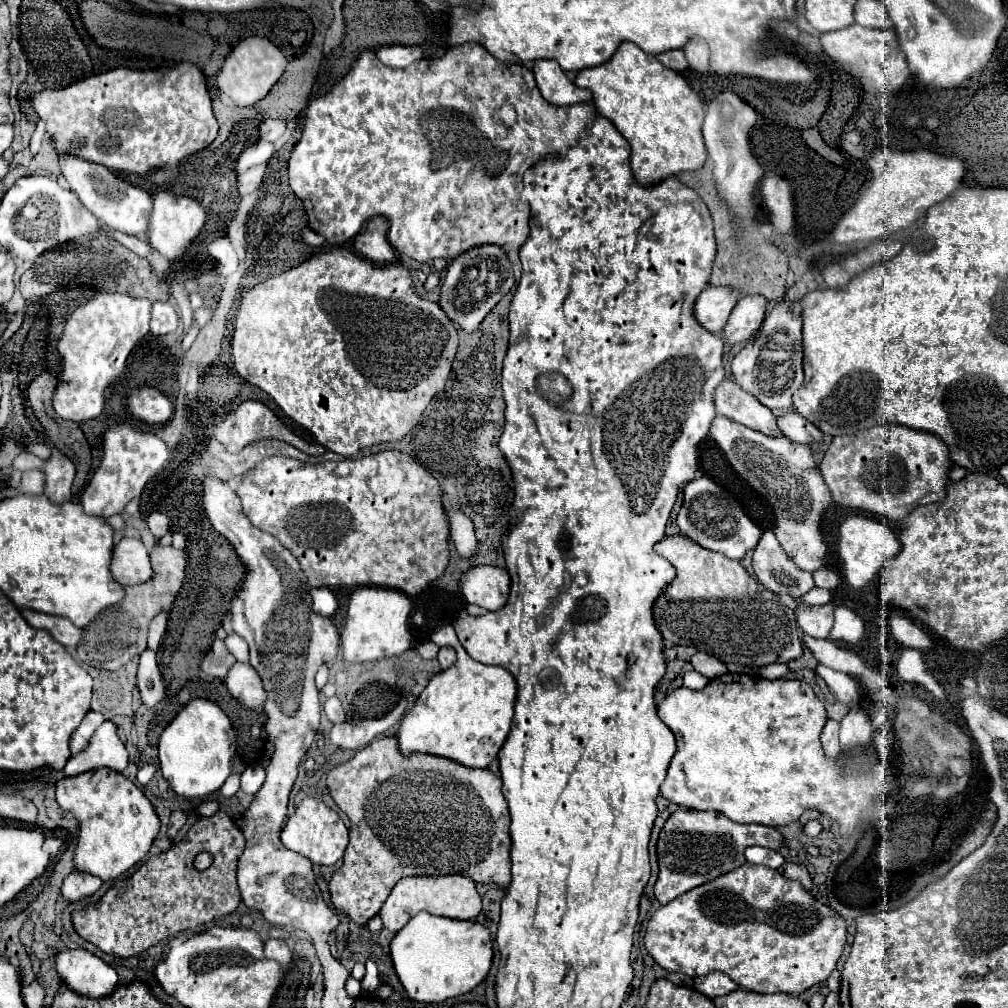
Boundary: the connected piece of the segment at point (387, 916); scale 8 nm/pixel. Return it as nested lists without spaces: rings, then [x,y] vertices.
[[[411,876],[401,878],[395,884],[379,916],[383,920],[383,926],[395,934],[421,910],[455,920],[473,920],[481,912],[481,896],[475,890],[475,882],[467,876]]]

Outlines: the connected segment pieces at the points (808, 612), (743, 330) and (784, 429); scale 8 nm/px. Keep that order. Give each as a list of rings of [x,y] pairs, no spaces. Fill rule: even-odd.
[[[801,598],[793,600],[799,628],[813,638],[827,638],[833,628],[833,606],[805,606]]]
[[[745,296],[733,308],[727,324],[721,330],[721,338],[729,346],[747,342],[761,326],[765,316],[767,300],[763,296]]]
[[[795,410],[777,416],[777,426],[779,426],[781,434],[793,442],[811,444],[811,442],[817,442],[823,438],[823,432],[819,432],[819,428],[815,428],[809,420],[799,416]]]

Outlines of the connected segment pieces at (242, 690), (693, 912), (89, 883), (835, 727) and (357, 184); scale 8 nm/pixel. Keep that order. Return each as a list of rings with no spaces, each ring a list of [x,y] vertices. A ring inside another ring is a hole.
[[[235,662],[231,666],[225,684],[230,694],[251,710],[259,710],[265,700],[265,690],[259,674],[251,668],[251,664]]]
[[[743,864],[683,896],[661,906],[647,922],[645,948],[667,972],[681,972],[691,978],[721,970],[745,990],[761,994],[801,994],[825,982],[835,970],[847,942],[847,922],[833,908],[819,902],[799,882],[781,876],[765,866]]]
[[[71,872],[65,880],[63,880],[63,886],[61,886],[61,894],[67,896],[71,902],[73,900],[79,900],[83,896],[91,896],[93,892],[97,892],[101,888],[101,880],[91,876],[91,874],[85,874],[85,872]]]
[[[827,720],[823,732],[821,732],[821,742],[823,742],[823,748],[829,756],[837,756],[841,752],[841,746],[839,746],[839,722],[837,720]]]
[[[467,42],[461,44],[449,52],[445,52],[443,58],[439,60],[419,60],[407,68],[387,68],[375,60],[373,50],[365,50],[359,60],[353,64],[349,74],[335,84],[325,96],[313,100],[307,108],[305,116],[305,126],[299,144],[295,146],[291,158],[289,158],[289,186],[295,188],[295,196],[303,200],[303,208],[309,220],[309,228],[315,230],[317,234],[325,236],[329,244],[343,244],[347,240],[353,240],[361,228],[363,222],[367,222],[373,216],[385,216],[389,220],[389,244],[399,252],[399,254],[409,254],[417,262],[429,262],[433,258],[445,258],[451,260],[459,252],[465,252],[467,248],[473,248],[475,244],[501,244],[503,248],[513,250],[519,248],[525,238],[529,236],[529,204],[521,200],[523,192],[523,174],[525,170],[539,162],[545,154],[555,154],[555,152],[565,152],[571,148],[577,140],[585,124],[595,116],[595,106],[589,104],[573,104],[573,106],[553,106],[549,104],[533,78],[533,72],[525,64],[507,64],[491,56],[481,44],[477,42]],[[509,104],[515,110],[515,120],[511,124],[495,120],[495,112]]]

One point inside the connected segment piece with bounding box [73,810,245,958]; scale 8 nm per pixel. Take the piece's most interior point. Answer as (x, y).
(167, 895)

